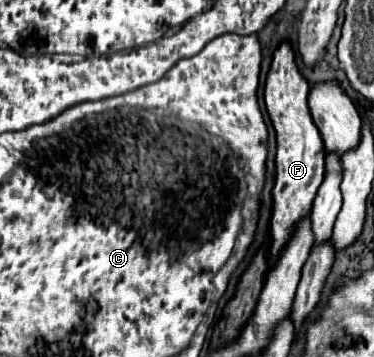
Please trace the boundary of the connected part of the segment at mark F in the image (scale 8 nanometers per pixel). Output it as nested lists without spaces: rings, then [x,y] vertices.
[[[285,40],[273,54],[271,70],[267,74],[267,84],[265,84],[265,104],[273,128],[277,132],[277,176],[273,186],[269,264],[275,262],[279,250],[289,240],[297,220],[301,220],[301,216],[309,212],[313,204],[313,196],[321,184],[321,176],[325,174],[325,146],[319,128],[313,124],[313,118],[309,116],[307,94],[309,94],[309,84],[295,62],[295,50],[291,42]]]

